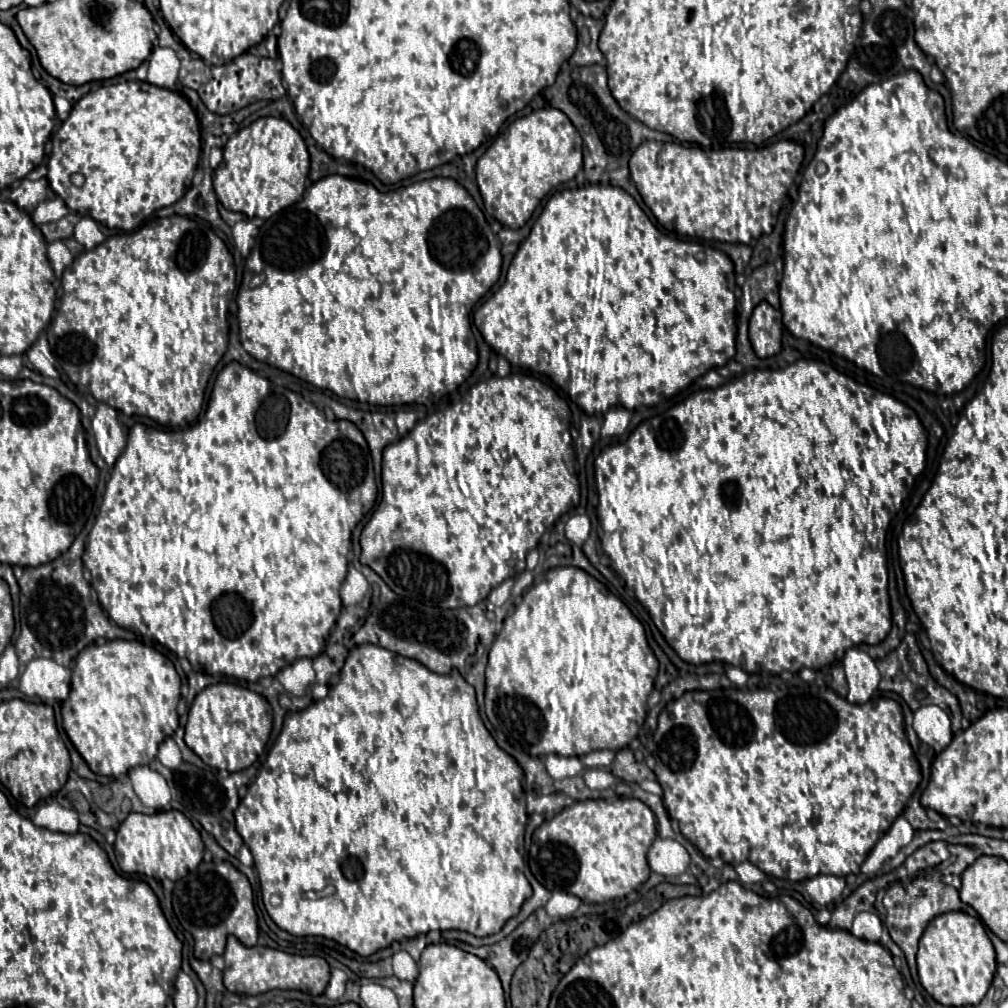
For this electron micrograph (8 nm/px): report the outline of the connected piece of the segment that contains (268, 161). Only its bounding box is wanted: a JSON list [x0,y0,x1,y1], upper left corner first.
[213,117,309,219]

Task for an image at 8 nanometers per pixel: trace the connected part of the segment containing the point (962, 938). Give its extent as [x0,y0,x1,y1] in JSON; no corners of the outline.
[917,911,997,1007]

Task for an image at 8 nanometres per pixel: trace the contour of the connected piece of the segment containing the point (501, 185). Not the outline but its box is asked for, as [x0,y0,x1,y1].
[477,107,583,227]

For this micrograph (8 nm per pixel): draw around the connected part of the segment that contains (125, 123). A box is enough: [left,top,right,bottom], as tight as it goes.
[47,81,201,231]

